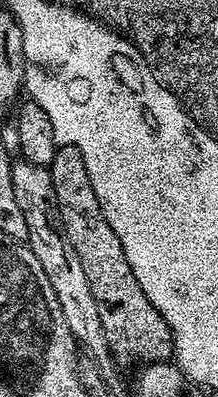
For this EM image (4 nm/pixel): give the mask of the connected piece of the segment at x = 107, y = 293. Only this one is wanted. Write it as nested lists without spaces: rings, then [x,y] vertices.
[[[76,145],[59,146],[50,168],[54,195],[58,195],[60,225],[70,247],[74,247],[74,255],[78,255],[78,263],[82,263],[94,303],[98,303],[98,316],[102,319],[108,352],[120,367],[168,361],[174,353],[170,327],[166,319],[162,319],[158,307],[146,299],[146,291],[138,287],[138,279],[134,279],[134,271],[130,271],[126,251],[122,251],[122,243],[118,243],[114,227],[106,223],[106,215],[102,215],[102,207],[98,207],[98,195],[94,195],[90,175],[86,175],[86,163],[82,163],[82,151],[78,151]]]

